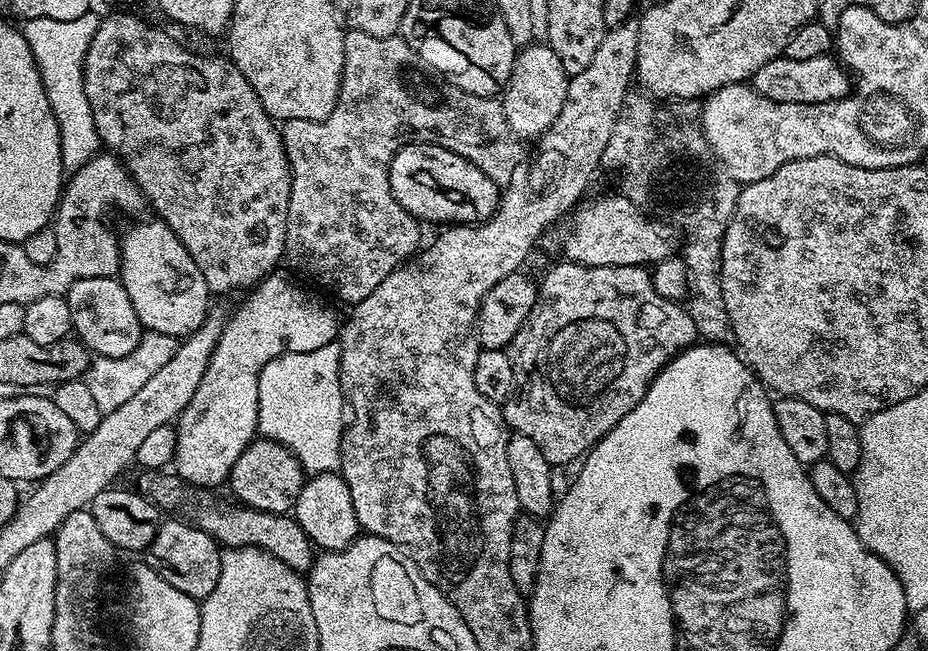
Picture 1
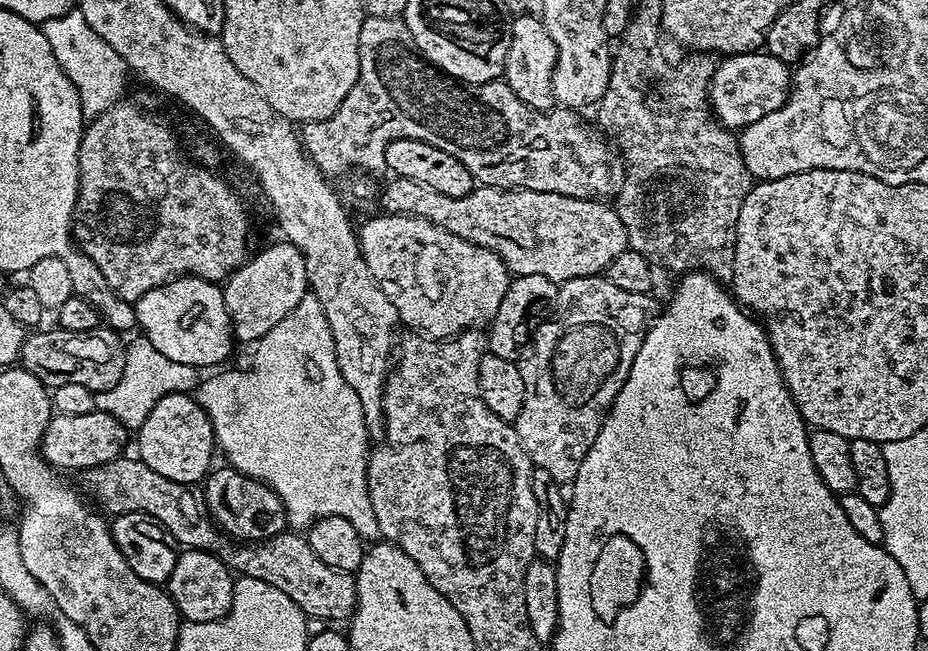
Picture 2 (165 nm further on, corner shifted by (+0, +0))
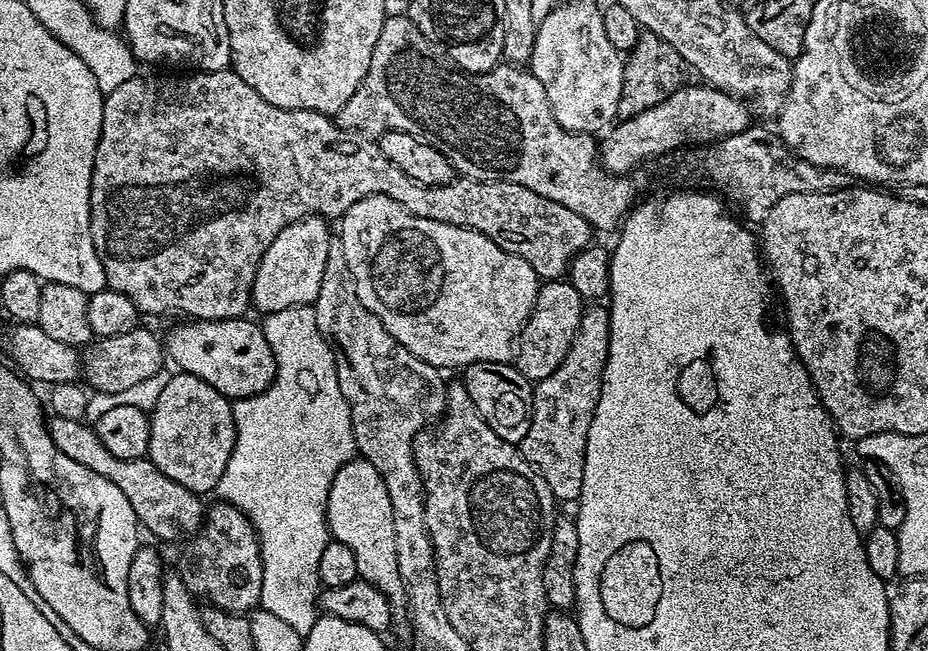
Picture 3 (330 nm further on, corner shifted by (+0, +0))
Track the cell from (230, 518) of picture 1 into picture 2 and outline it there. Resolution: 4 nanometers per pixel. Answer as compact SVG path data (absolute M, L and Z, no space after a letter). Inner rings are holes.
M121 454L115 460L106 462L102 466L85 468L79 473L79 476L81 484L79 487L89 497L92 495L101 504L99 507L109 517L115 518L124 514L134 514L135 512L148 515L161 525L167 535L181 549L197 548L203 552L213 552L221 562L228 565L233 573L240 576L258 578L262 582L270 582L270 586L278 586L278 590L282 590L282 594L286 594L286 598L290 598L290 602L298 605L304 611L305 616L313 621L347 621L352 613L356 611L355 575L350 572L339 572L330 566L326 566L326 562L322 562L322 558L318 558L318 554L314 554L314 550L310 550L307 539L299 531L285 530L279 532L276 536L271 536L269 540L237 542L231 536L225 536L217 528L215 520L212 519L208 512L207 504L204 503L203 495L195 487L179 484L178 482L170 482L170 478L162 478L162 474L157 474L155 470L150 470L150 466L146 466L139 458L132 457L131 460L128 454Z

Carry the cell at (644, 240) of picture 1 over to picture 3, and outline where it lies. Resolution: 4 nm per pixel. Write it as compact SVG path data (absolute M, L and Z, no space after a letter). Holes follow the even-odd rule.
M234 70L222 72L193 71L192 76L144 76L138 74L130 78L130 82L122 82L118 90L107 93L102 110L102 134L98 142L98 150L94 154L94 170L92 171L92 193L90 194L90 230L94 238L94 246L98 258L102 262L102 270L106 274L108 287L118 294L126 294L130 302L139 308L141 313L148 312L185 312L183 315L197 320L235 320L249 311L252 302L252 287L258 274L258 266L262 254L270 250L270 242L299 220L307 216L339 218L354 206L354 202L362 202L362 198L371 196L389 196L394 202L401 204L410 214L418 218L430 218L434 222L446 222L454 226L462 226L490 238L502 250L510 254L518 254L518 258L526 258L536 271L541 281L559 280L572 267L572 260L584 248L593 243L594 229L586 218L574 214L567 204L559 204L550 198L542 198L542 194L534 194L534 190L526 190L526 186L506 184L503 180L474 180L471 178L454 178L442 186L426 186L414 182L414 178L406 178L386 154L382 154L379 143L375 139L361 136L359 132L348 132L340 127L331 115L322 112L308 112L304 108L279 108L266 102Z

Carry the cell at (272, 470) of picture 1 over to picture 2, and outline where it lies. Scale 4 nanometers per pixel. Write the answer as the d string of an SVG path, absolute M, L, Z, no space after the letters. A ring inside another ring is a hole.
M223 467L209 471L202 484L204 503L207 504L217 528L237 542L269 540L271 536L285 531L284 507L274 490L266 487L261 480L250 478L234 467Z

